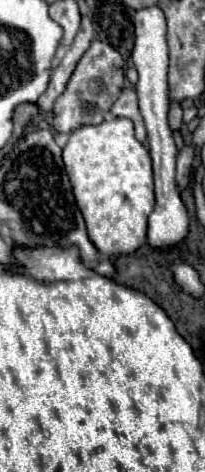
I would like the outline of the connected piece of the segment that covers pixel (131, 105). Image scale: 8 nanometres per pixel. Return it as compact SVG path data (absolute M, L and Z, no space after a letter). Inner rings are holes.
M133 86L121 90L121 96L119 96L119 98L115 100L115 104L111 106L111 114L113 114L113 116L123 116L123 118L133 120L133 124L135 124L135 138L137 138L139 142L143 142L143 144L147 142L145 124L143 124L139 106L137 106L137 92L135 92Z

